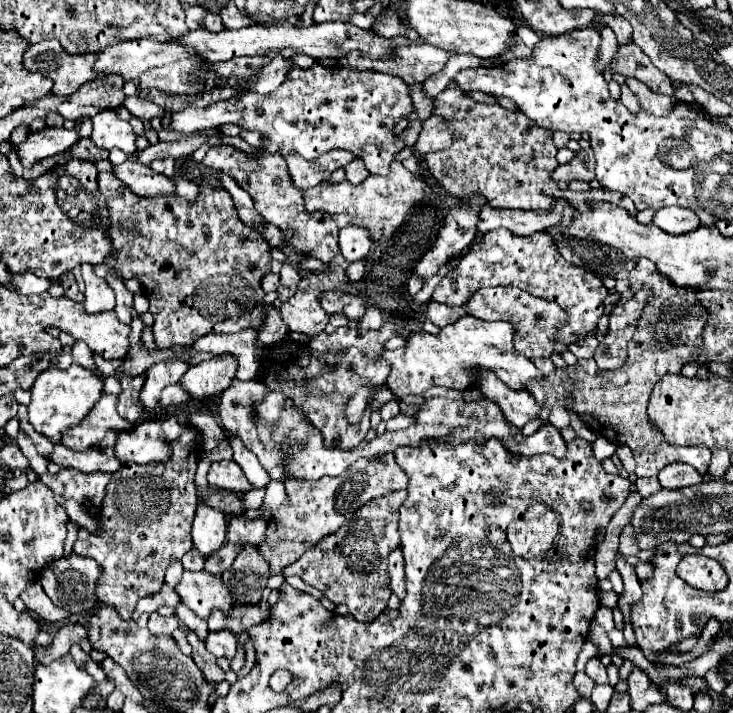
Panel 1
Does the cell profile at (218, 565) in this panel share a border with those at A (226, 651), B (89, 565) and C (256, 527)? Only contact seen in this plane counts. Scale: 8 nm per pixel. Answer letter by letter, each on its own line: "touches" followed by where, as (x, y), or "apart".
A: apart
B: apart
C: touches (236, 542)

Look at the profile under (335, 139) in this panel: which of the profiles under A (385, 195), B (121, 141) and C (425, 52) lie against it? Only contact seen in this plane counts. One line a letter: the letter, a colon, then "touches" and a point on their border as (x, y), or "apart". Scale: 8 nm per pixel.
A: touches (388, 170)
B: apart
C: touches (374, 71)

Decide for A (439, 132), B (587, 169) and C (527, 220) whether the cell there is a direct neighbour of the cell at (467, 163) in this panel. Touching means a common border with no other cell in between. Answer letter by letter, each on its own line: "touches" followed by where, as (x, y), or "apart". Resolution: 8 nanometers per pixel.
A: touches (451, 134)
B: touches (551, 174)
C: touches (518, 208)

